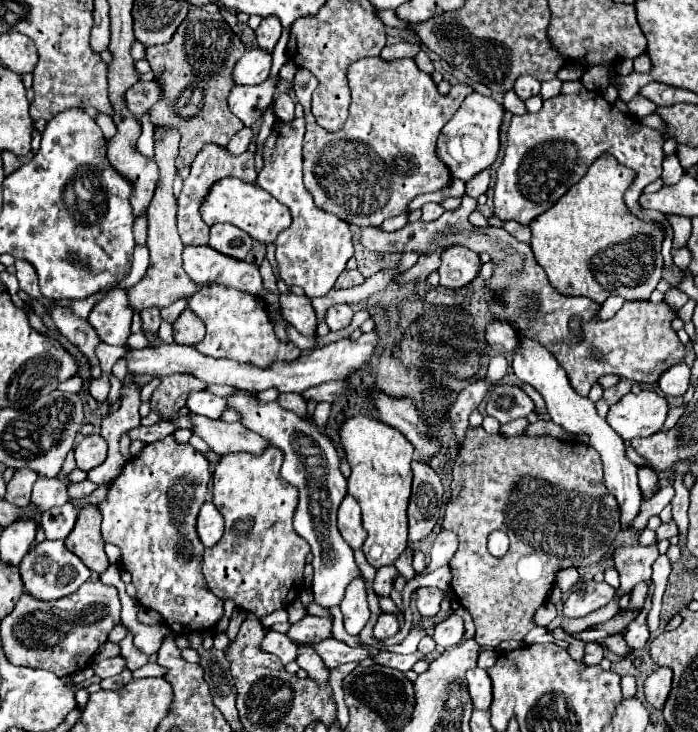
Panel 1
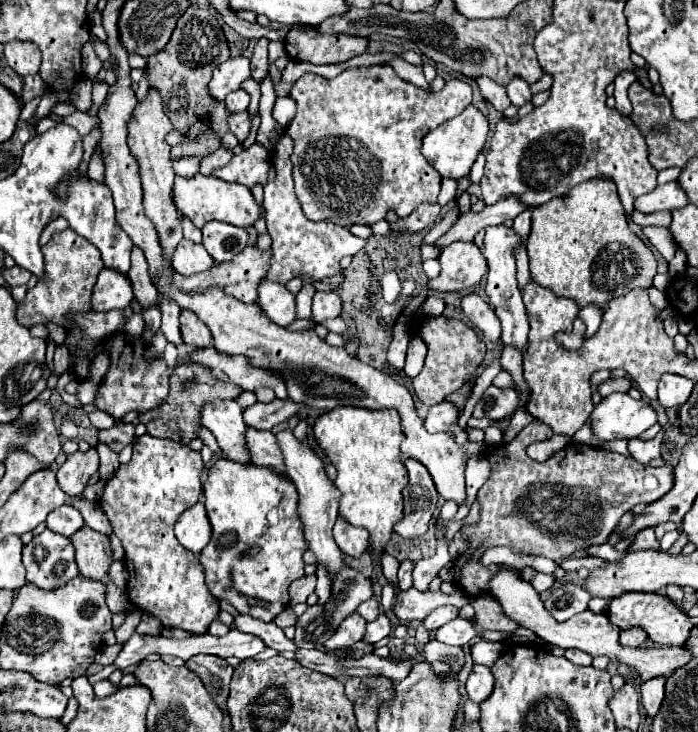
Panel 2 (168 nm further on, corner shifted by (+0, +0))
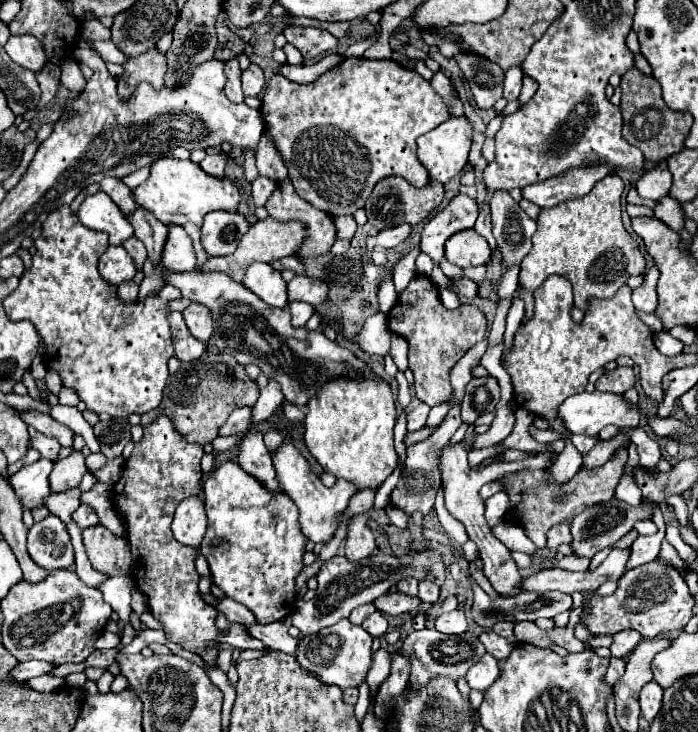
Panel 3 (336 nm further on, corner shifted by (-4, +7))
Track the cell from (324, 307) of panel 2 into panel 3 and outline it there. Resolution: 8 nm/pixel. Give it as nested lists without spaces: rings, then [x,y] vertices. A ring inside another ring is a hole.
[[[297,274],[291,282],[287,282],[287,296],[289,302],[299,300],[299,302],[307,302],[307,304],[321,304],[323,300],[327,300],[327,284],[317,280],[317,278],[309,278],[303,274]]]

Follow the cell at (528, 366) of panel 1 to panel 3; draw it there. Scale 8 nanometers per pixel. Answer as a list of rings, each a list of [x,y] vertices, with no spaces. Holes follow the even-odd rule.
[[[495,192],[489,200],[489,208],[493,234],[497,238],[499,252],[503,254],[505,272],[511,264],[519,264],[527,256],[537,224],[521,210],[521,206],[511,198],[509,192]]]

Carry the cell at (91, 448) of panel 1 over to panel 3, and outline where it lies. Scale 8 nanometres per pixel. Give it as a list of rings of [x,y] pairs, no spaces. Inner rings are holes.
[[[73,452],[71,456],[57,460],[51,470],[51,476],[49,476],[51,492],[65,492],[65,490],[77,488],[81,478],[87,472],[89,470],[85,466],[85,458],[81,452]]]

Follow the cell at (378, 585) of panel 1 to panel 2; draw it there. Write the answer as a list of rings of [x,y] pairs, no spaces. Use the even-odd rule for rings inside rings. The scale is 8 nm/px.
[[[373,595],[369,601],[361,603],[357,607],[357,611],[367,619],[367,621],[373,621],[377,615],[379,615],[379,601],[377,601],[377,595]]]

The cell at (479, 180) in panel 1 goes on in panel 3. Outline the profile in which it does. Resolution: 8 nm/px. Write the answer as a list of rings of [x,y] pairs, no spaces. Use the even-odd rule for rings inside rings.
[[[457,194],[443,210],[439,210],[429,222],[425,222],[421,230],[421,252],[427,254],[435,268],[439,268],[443,260],[443,250],[445,242],[461,230],[473,228],[477,220],[477,202],[469,198],[467,194]]]

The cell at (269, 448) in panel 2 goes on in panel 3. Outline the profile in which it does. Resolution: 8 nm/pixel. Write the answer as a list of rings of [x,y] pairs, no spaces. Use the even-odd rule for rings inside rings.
[[[293,442],[281,444],[281,448],[273,454],[273,464],[275,464],[277,478],[283,484],[285,494],[295,502],[295,506],[299,510],[299,524],[301,524],[301,530],[307,536],[307,540],[311,540],[315,544],[329,542],[337,530],[335,516],[339,516],[339,512],[343,512],[347,508],[351,496],[355,494],[355,484],[351,484],[347,480],[339,480],[339,484],[335,484],[333,488],[323,486],[321,480],[309,470],[307,460],[293,446]]]

